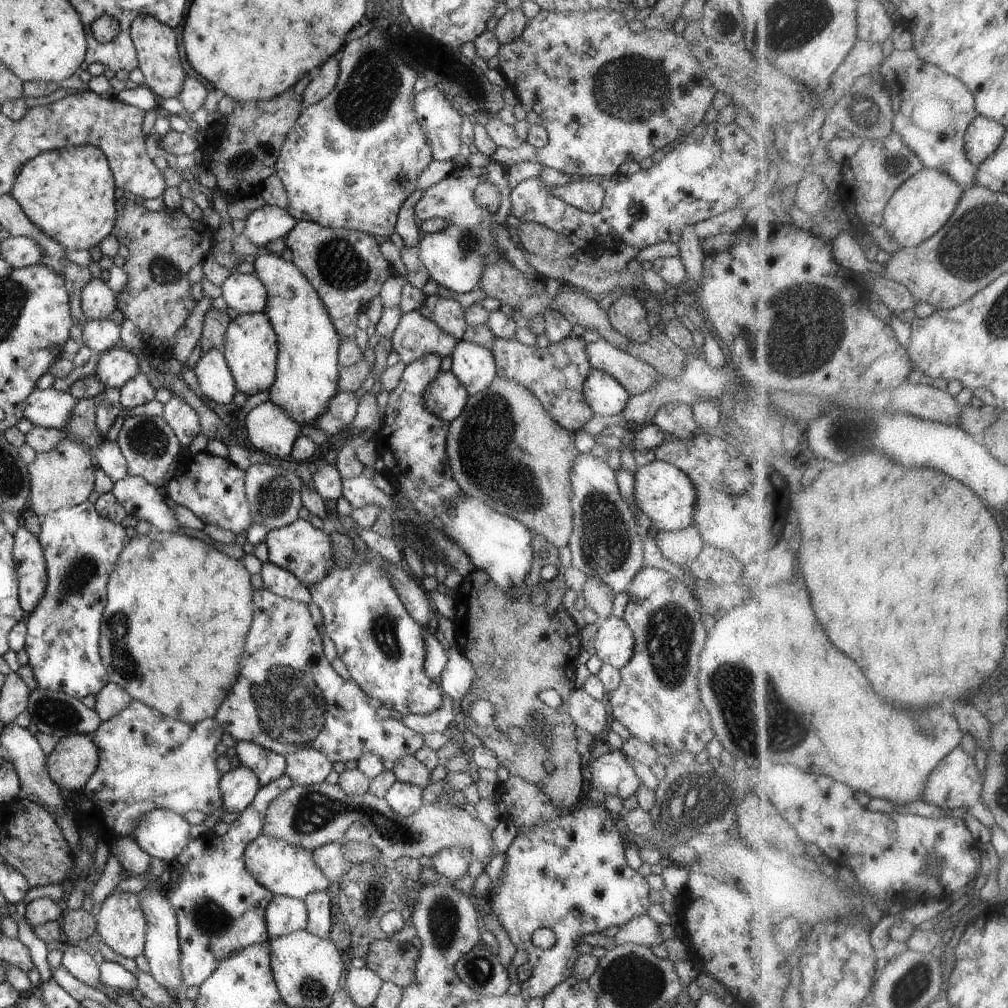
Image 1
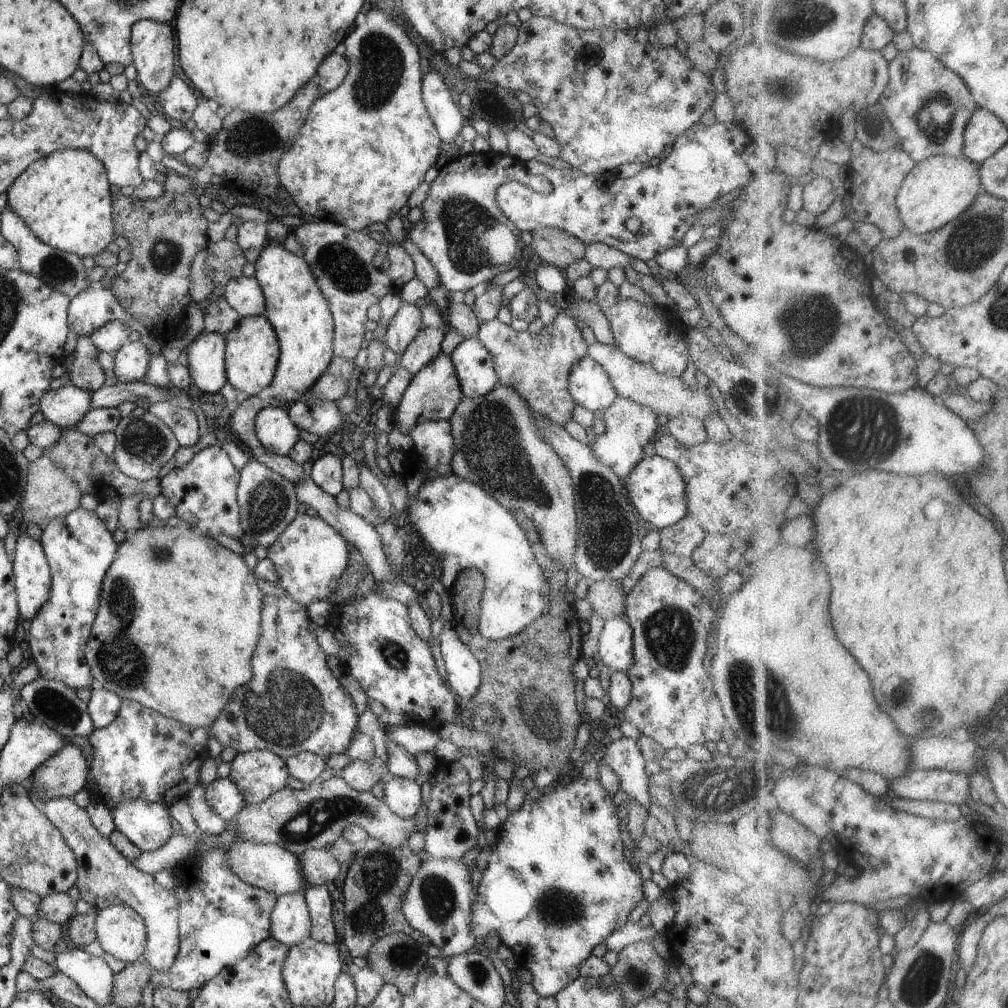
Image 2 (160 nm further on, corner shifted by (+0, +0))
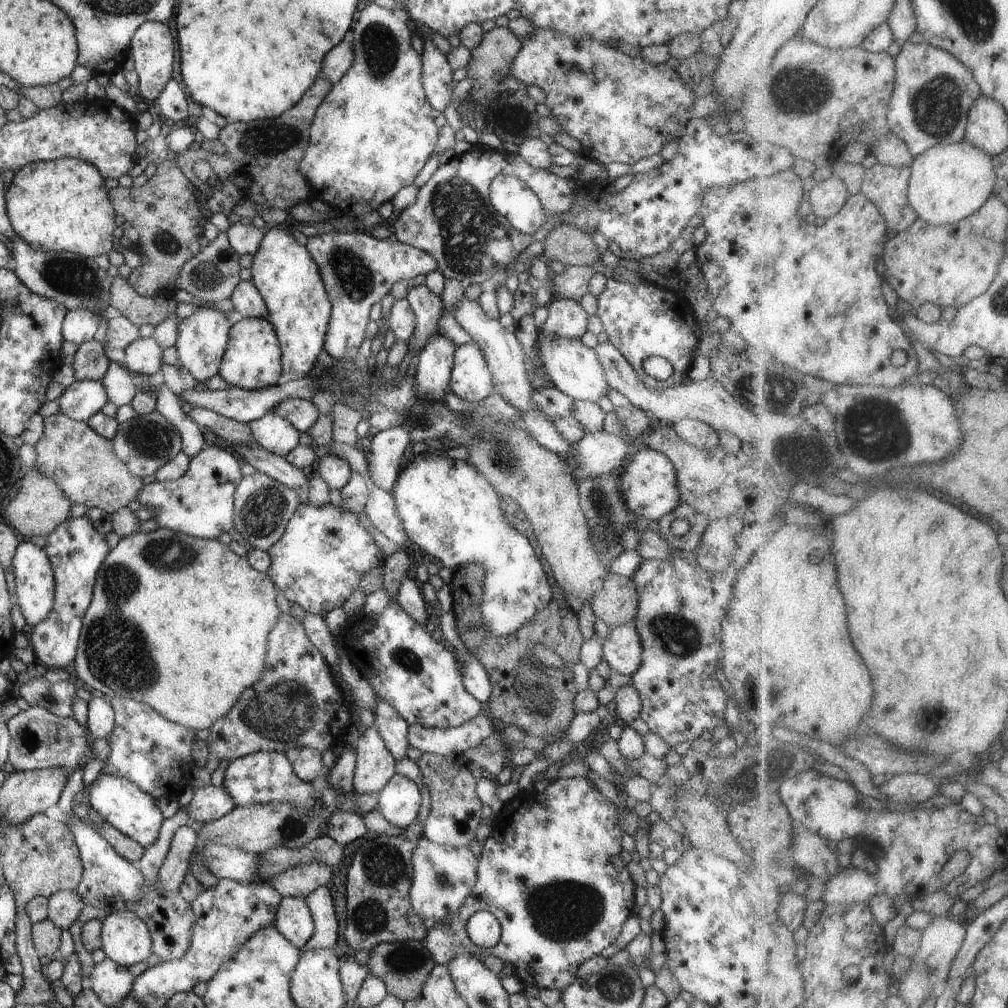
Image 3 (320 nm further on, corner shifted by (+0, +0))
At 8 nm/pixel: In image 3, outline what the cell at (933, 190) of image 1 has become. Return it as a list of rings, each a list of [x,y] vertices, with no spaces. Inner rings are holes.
[[[964,140],[956,144],[934,146],[913,163],[910,182],[910,204],[918,212],[920,220],[932,226],[955,224],[973,216],[985,207],[998,184],[998,172],[994,157],[980,146]]]

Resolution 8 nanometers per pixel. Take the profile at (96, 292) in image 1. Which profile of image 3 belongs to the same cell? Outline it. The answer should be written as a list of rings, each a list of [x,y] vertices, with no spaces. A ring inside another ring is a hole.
[[[110,306],[106,310],[106,318],[102,318],[100,314],[94,314],[92,310],[86,308],[72,308],[66,312],[61,332],[64,341],[72,342],[79,346],[84,342],[94,339],[100,324],[118,316],[119,311]]]

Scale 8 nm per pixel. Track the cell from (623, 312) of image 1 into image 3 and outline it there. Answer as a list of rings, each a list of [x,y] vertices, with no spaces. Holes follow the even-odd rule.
[[[608,279],[606,288],[596,296],[596,300],[596,316],[601,320],[603,330],[608,335],[608,343],[628,360],[647,388],[658,391],[682,384],[688,378],[697,354],[700,324],[692,305],[682,294],[654,286],[645,280],[640,284],[629,284]],[[650,356],[660,356],[668,360],[674,368],[674,374],[666,381],[651,378],[643,370],[644,360]]]

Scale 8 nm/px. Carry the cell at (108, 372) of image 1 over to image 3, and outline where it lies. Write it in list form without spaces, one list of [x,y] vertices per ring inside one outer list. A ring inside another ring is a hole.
[[[139,338],[124,350],[123,367],[135,375],[151,376],[161,372],[163,349],[151,338]]]

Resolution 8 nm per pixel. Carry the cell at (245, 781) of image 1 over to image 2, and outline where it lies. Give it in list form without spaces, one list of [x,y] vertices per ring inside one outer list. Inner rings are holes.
[[[229,777],[218,778],[205,788],[204,797],[208,806],[216,810],[227,822],[233,820],[246,806],[244,792]]]

